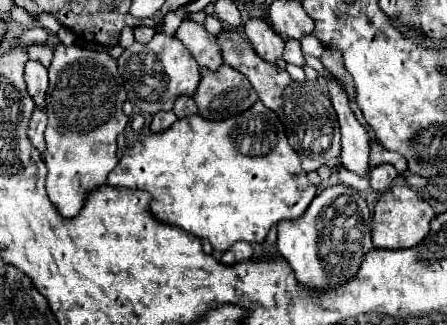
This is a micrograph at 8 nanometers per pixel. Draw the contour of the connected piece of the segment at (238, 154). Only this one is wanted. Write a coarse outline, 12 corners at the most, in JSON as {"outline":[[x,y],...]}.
{"outline":[[260,100],[144,132],[114,187],[214,250],[262,242],[316,186]]}

